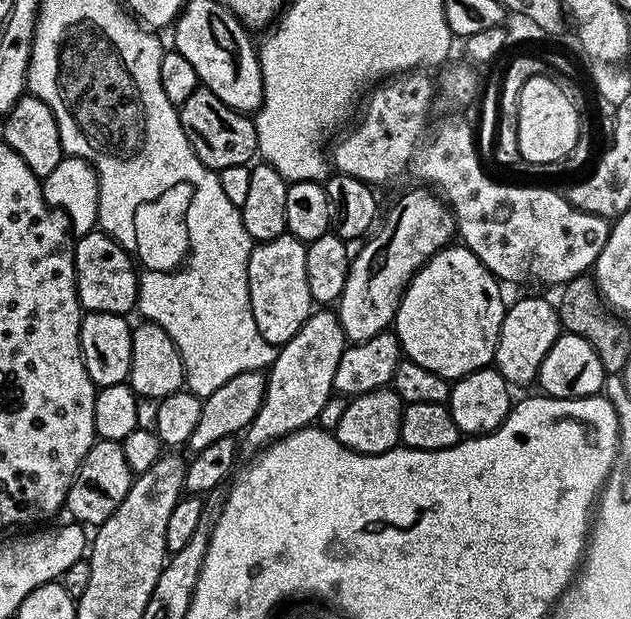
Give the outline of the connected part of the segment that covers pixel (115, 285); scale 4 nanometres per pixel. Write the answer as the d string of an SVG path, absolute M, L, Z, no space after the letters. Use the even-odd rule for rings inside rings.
M101 229L77 236L74 243L74 276L78 279L78 301L86 311L126 315L135 310L140 275L134 272L135 260L112 236Z

